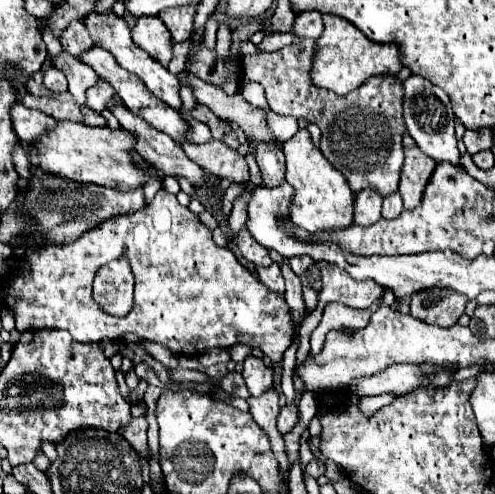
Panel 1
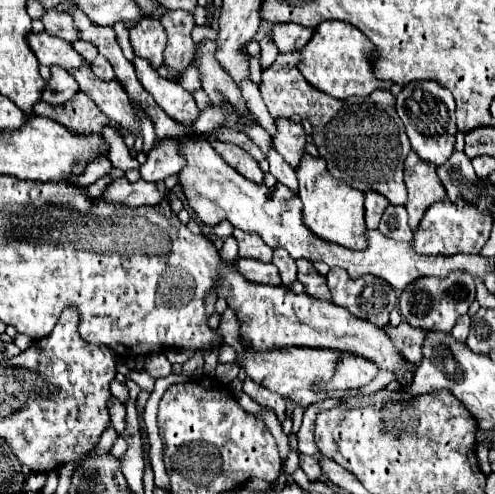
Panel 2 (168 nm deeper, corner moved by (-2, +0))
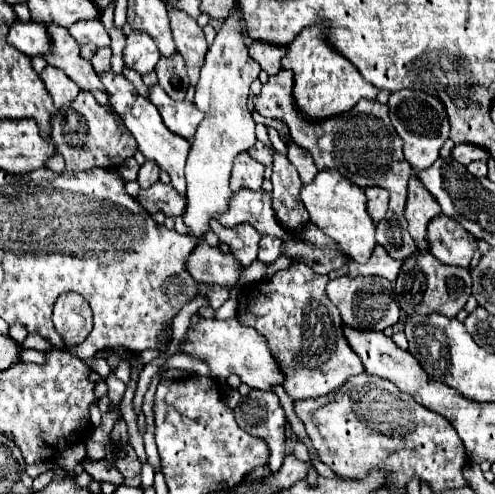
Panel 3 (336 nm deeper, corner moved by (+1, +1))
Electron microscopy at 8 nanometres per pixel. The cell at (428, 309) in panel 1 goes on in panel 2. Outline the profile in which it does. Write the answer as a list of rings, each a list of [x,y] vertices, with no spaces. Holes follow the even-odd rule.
[[[451,274],[445,280],[439,278],[419,278],[419,282],[407,286],[399,298],[401,316],[411,326],[429,330],[429,332],[451,332],[457,318],[467,314],[471,302],[475,300],[475,282],[467,278],[467,274]]]

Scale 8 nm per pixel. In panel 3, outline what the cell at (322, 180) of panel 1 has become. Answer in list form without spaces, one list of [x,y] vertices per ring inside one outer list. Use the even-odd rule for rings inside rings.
[[[320,171],[312,185],[302,187],[302,201],[310,213],[310,221],[324,233],[328,235],[342,253],[346,253],[352,261],[364,263],[370,259],[374,247],[376,247],[376,225],[370,219],[366,211],[366,195],[364,189],[358,185],[352,185],[346,177],[340,177],[340,173],[332,171]]]

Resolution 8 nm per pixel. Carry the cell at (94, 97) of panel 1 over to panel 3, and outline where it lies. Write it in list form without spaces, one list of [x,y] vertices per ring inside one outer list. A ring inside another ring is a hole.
[[[104,47],[104,49],[98,49],[96,55],[90,59],[94,71],[110,71],[110,47]]]

